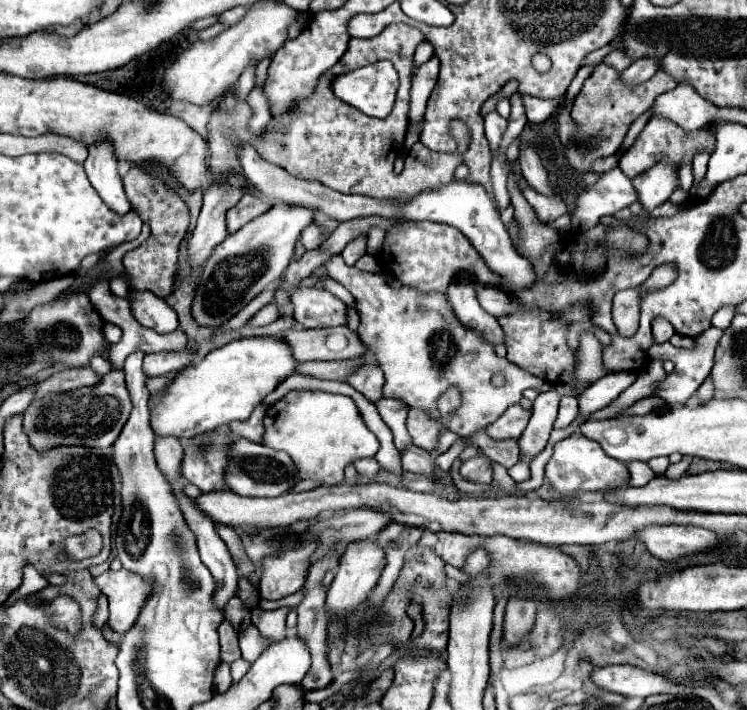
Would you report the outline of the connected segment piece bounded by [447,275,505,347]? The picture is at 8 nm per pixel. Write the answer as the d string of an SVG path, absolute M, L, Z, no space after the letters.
M461 275L453 285L447 289L449 303L453 307L455 317L465 325L467 329L473 329L481 335L481 339L493 347L505 345L503 329L499 327L497 319L481 309L477 299L473 297L475 283L469 281L469 275Z

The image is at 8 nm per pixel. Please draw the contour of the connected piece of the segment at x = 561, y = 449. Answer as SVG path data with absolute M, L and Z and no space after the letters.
M575 431L571 437L557 441L553 445L553 455L545 465L545 477L563 497L575 497L579 491L605 491L625 487L629 471L625 463L619 463L609 455L605 455L605 451L601 449L601 445L597 445L597 441L591 441L583 437L579 431Z

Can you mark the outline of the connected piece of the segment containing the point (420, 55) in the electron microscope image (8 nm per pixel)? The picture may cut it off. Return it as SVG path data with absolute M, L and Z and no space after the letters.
M423 41L423 43L417 47L417 51L415 51L415 57L413 57L413 69L421 67L423 63L427 63L427 61L431 59L431 55L433 55L433 47L431 47L427 41Z

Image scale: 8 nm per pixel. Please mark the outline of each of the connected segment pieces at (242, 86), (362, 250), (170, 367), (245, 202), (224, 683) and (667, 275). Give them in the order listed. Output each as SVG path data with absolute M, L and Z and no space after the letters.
M253 61L253 63L249 63L239 78L238 85L236 85L236 91L237 96L240 99L246 98L255 86L255 67L257 67L257 63L255 63L255 61Z
M363 237L353 239L353 241L351 241L351 243L349 243L349 245L343 249L341 257L345 259L345 263L347 263L347 265L355 265L355 261L367 253L365 241L367 241L367 239L363 239Z
M187 345L181 351L161 351L161 353L149 353L145 355L143 367L147 377L161 377L167 373L173 373L175 369L183 369L191 363L191 355L195 353L195 347Z
M245 193L241 197L241 201L233 209L229 209L229 213L227 213L227 229L229 229L229 233L235 233L237 229L247 225L255 217L263 215L269 207L271 207L271 203L261 199L257 193Z
M221 663L217 667L217 671L215 671L213 685L215 685L217 693L223 693L223 691L227 691L231 687L231 671L229 671L229 667L231 667L229 663Z
M661 265L661 267L657 267L657 269L653 271L653 275L647 279L645 287L647 287L647 289L649 289L649 287L661 289L661 287L669 285L673 279L675 279L675 271L673 271L673 267L671 267L671 265Z

